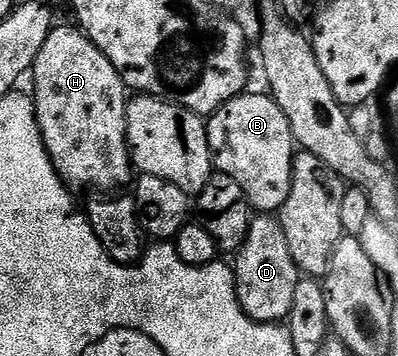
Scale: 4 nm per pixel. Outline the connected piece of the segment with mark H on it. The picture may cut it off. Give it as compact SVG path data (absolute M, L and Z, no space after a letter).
M53 27L46 42L42 42L42 50L38 50L38 58L34 58L32 63L30 81L32 80L31 91L36 102L36 121L48 157L65 185L73 189L120 190L123 189L120 187L128 179L129 183L134 176L132 154L128 150L126 134L126 114L130 96L124 87L124 80L118 74L118 70L114 70L110 58L106 58L106 54L102 54L102 50L98 50L98 46L94 46L94 42L90 42L90 38L84 35L79 27L71 27Z

